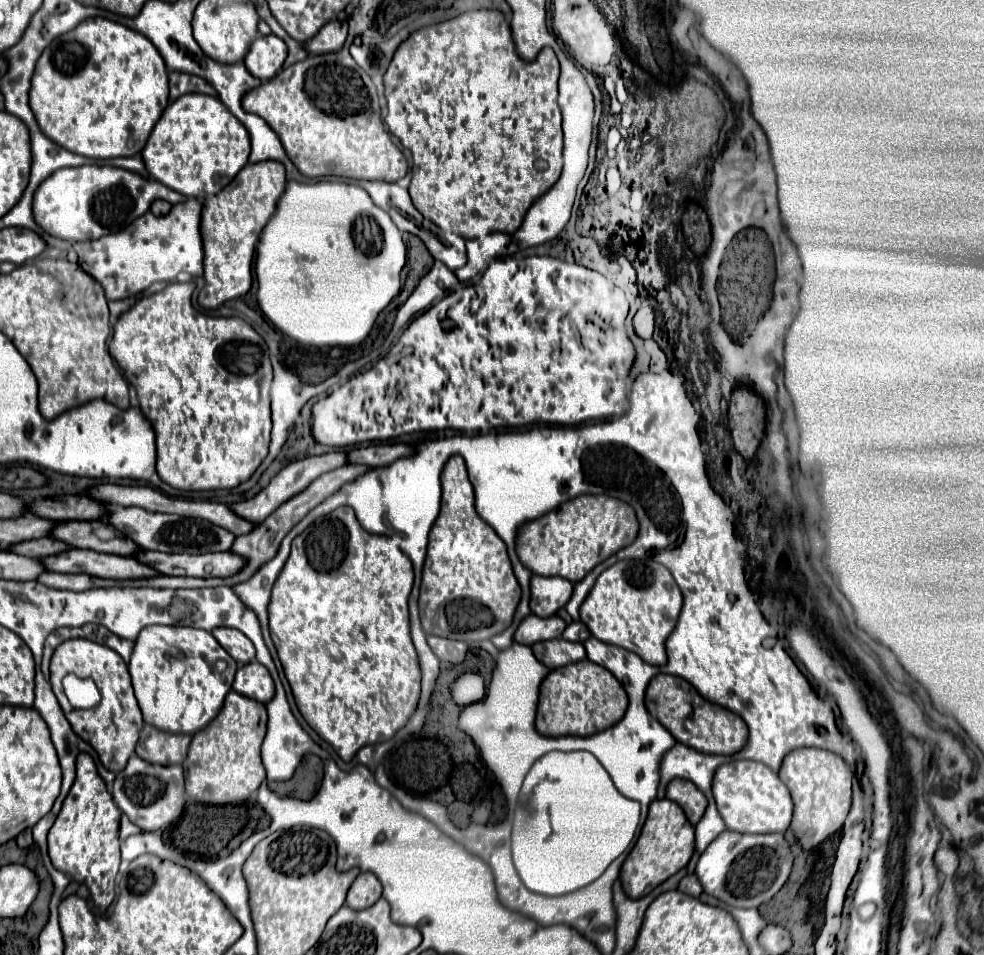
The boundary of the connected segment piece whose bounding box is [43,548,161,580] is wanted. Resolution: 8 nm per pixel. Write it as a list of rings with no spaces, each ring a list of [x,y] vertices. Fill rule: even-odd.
[[[71,548],[57,556],[43,558],[45,566],[53,572],[71,572],[71,574],[93,574],[99,578],[153,578],[161,576],[155,568],[133,560],[131,556],[117,556],[117,554],[97,554],[95,550],[77,550]]]

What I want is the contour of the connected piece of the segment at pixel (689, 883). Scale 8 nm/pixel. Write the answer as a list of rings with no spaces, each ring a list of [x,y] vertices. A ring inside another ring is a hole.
[[[691,874],[691,876],[685,876],[681,882],[679,882],[679,890],[681,892],[685,892],[685,894],[689,894],[689,896],[701,896],[701,892],[703,892],[703,886],[701,886],[701,882],[697,880],[697,876],[695,874]]]

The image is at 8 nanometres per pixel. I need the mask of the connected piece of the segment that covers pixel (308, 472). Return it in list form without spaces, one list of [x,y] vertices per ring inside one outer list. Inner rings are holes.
[[[329,452],[329,454],[323,454],[323,456],[307,456],[303,460],[295,460],[291,464],[287,464],[273,480],[267,488],[263,488],[255,498],[251,500],[245,500],[245,502],[237,502],[233,504],[233,512],[237,512],[241,518],[249,520],[249,522],[261,522],[265,520],[265,516],[273,514],[283,502],[287,502],[289,498],[297,496],[299,492],[303,492],[317,476],[329,472],[329,470],[335,470],[339,466],[345,466],[347,464],[347,452]]]

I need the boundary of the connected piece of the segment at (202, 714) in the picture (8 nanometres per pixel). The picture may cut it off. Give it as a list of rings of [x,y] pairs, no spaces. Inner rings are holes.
[[[147,626],[135,640],[128,670],[133,678],[135,698],[147,724],[163,732],[195,734],[219,714],[231,690],[237,662],[207,630],[191,626]],[[217,660],[227,662],[223,672],[215,668]]]

